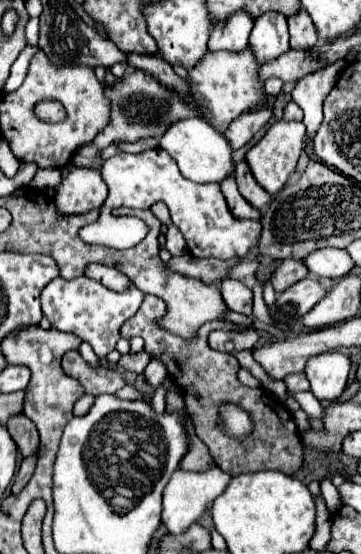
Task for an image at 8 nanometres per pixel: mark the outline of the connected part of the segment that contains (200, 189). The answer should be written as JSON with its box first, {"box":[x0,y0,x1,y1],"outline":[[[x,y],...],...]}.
{"box":[101,148,261,260],"outline":[[[155,148],[155,150],[147,150],[141,154],[115,154],[113,158],[105,160],[101,166],[101,174],[103,180],[109,186],[109,196],[101,206],[101,218],[105,216],[103,212],[109,212],[117,206],[127,206],[127,208],[143,208],[151,206],[155,202],[165,202],[171,214],[173,224],[181,230],[181,234],[187,240],[187,248],[195,258],[219,258],[219,260],[231,260],[231,258],[243,258],[247,254],[247,250],[257,244],[257,238],[261,234],[261,224],[257,220],[237,220],[233,218],[233,214],[227,208],[227,202],[219,190],[219,184],[195,184],[187,178],[181,176],[175,160],[163,150],[163,148]]]}

